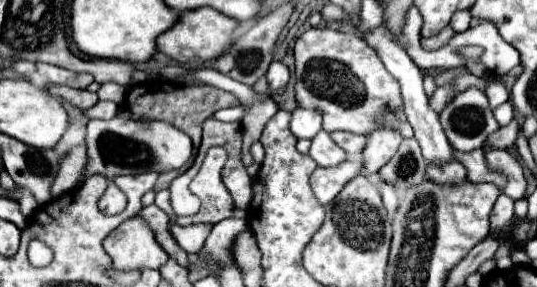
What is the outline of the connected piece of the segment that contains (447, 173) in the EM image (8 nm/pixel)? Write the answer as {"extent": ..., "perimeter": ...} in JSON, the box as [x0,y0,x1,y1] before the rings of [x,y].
{"extent":[426,162,468,186],"perimeter":[[[454,162],[452,166],[442,166],[442,168],[428,166],[426,176],[428,176],[428,180],[438,182],[438,184],[458,186],[458,184],[464,184],[464,182],[466,182],[466,176],[468,176],[468,174],[466,174],[466,168],[464,168],[460,162]]]}

